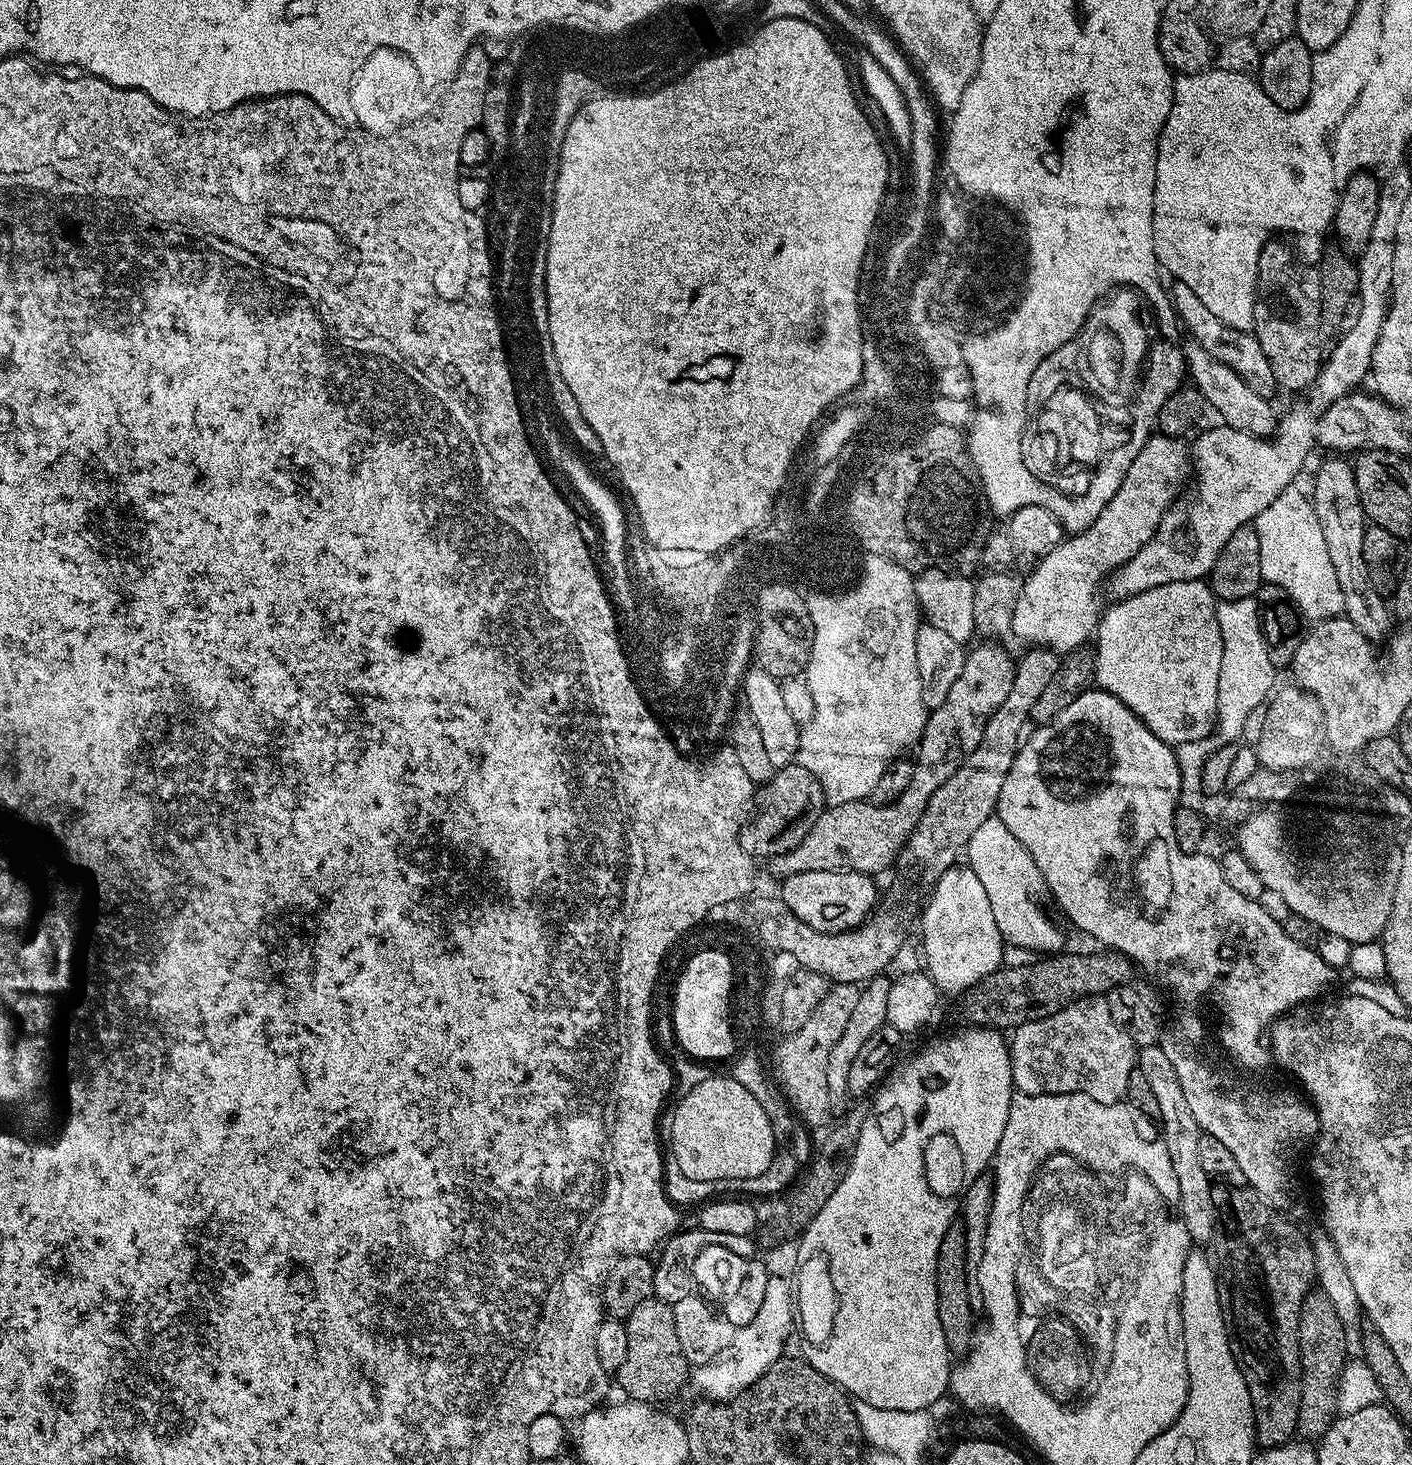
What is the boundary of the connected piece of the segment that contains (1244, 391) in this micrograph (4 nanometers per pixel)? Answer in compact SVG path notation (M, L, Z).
M1188 342L1183 345L1184 363L1186 365L1187 375L1191 383L1204 395L1204 403L1209 409L1212 408L1221 416L1223 423L1234 430L1242 430L1251 436L1262 436L1271 438L1276 435L1276 426L1278 423L1278 412L1271 408L1269 397L1254 394L1230 366L1218 362L1202 346L1195 342Z

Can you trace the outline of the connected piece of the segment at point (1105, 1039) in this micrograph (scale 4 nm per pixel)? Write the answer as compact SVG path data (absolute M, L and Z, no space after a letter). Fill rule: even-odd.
M1088 996L1076 1000L1048 1017L1026 1022L1011 1033L1012 1082L1017 1093L1025 1096L1057 1096L1058 1094L1086 1094L1094 1102L1119 1104L1126 1097L1126 1081L1130 1070L1136 1067L1138 1049L1136 1043L1110 1014L1107 999Z

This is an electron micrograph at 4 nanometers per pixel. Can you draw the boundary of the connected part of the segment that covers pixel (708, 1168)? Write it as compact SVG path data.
M724 1074L724 1076L705 1075L698 1082L698 1086L695 1086L691 1092L679 1097L678 1103L680 1105L672 1112L672 1156L676 1159L677 1170L688 1179L688 1182L695 1182L705 1186L711 1186L715 1180L733 1180L733 1182L739 1182L764 1176L771 1169L774 1157L778 1151L778 1143L775 1140L766 1111L762 1110L762 1105L758 1102L758 1099L754 1098L753 1094L750 1094L750 1091L746 1090L746 1087L742 1086L741 1083L736 1082L731 1074Z

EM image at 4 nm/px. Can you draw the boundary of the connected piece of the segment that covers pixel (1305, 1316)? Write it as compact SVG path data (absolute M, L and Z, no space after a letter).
M1319 1290L1309 1292L1302 1302L1300 1311L1300 1364L1304 1369L1300 1383L1300 1413L1296 1427L1297 1433L1305 1441L1319 1441L1338 1415L1336 1385L1340 1383L1341 1370L1350 1359L1348 1336L1349 1329L1342 1326L1342 1318L1338 1318L1338 1310L1334 1310L1330 1298L1326 1298L1326 1294Z

